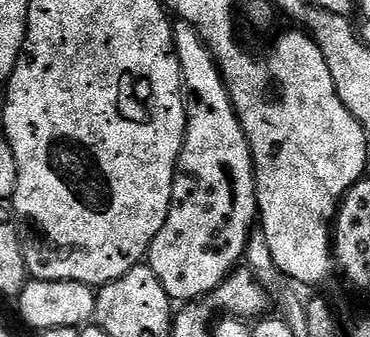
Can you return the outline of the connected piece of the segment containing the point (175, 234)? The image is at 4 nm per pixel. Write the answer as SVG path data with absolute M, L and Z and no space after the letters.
M188 22L175 23L174 37L188 111L188 131L176 165L172 203L168 209L166 224L162 224L162 232L154 236L148 249L146 264L154 272L154 276L158 276L162 288L166 288L173 303L191 304L212 294L214 288L218 288L222 280L229 278L245 257L248 235L258 222L256 166L252 162L252 146L246 140L246 132L230 100L230 92L220 75L220 65L212 51Z

